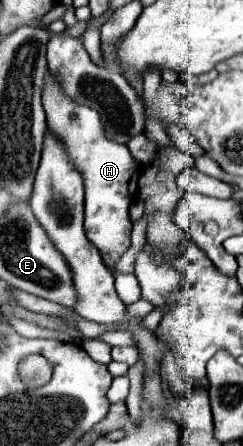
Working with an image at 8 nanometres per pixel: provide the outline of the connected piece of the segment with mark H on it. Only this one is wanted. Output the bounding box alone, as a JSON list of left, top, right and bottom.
[42,73,142,305]

